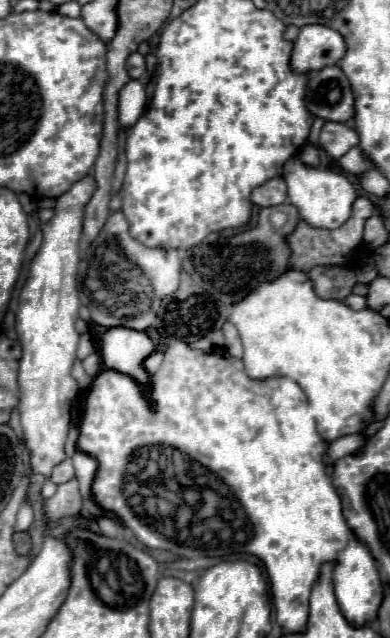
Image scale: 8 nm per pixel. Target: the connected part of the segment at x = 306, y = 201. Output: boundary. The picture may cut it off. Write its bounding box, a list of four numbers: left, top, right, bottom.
[282,156,358,228]

